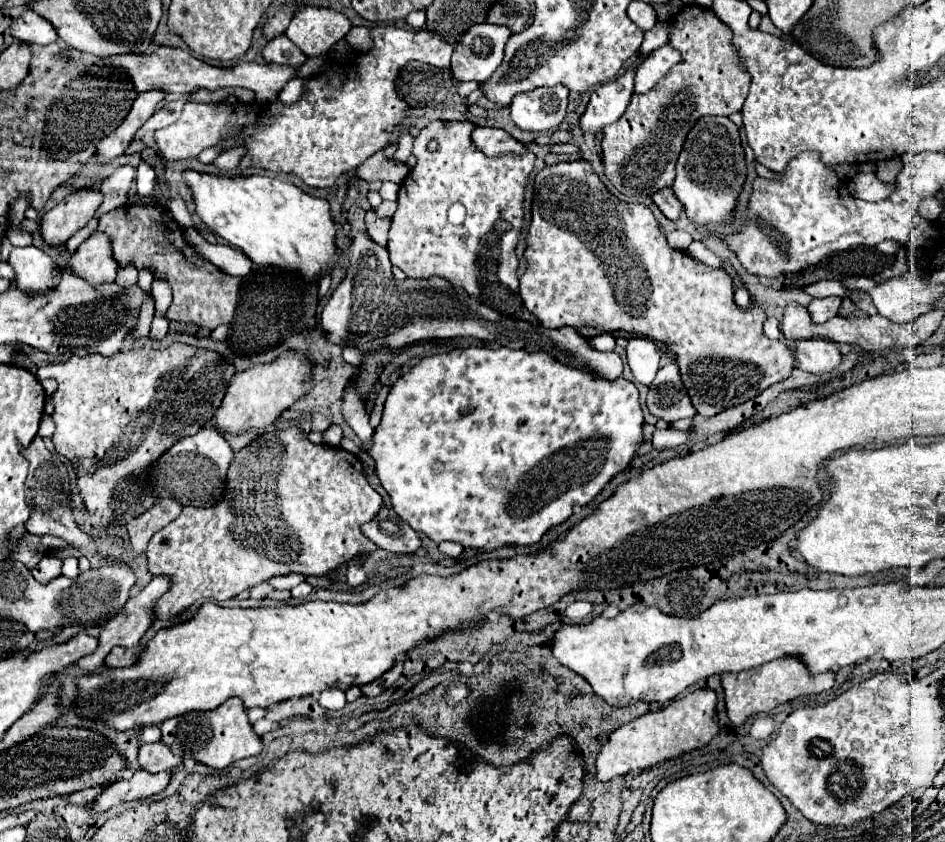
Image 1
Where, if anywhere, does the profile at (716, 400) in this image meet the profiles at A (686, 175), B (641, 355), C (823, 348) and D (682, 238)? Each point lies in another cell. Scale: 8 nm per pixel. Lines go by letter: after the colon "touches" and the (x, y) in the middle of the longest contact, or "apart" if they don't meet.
A: apart
B: touches (648, 338)
C: touches (795, 358)
D: touches (672, 247)

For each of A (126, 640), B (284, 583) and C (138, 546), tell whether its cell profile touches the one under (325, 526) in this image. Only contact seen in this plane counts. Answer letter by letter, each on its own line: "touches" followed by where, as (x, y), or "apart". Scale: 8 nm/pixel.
A: touches (163, 594)
B: touches (286, 574)
C: touches (163, 527)

